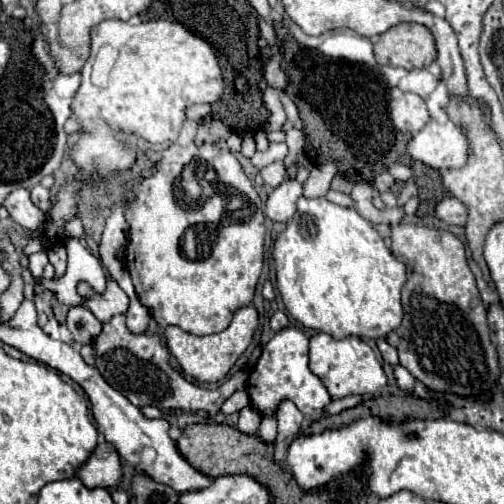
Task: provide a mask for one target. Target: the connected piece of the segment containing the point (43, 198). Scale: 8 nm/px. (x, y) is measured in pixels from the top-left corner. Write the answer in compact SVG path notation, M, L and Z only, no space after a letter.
M35 185L31 189L31 199L33 199L33 205L39 207L43 213L47 213L47 209L51 207L51 193L43 185Z

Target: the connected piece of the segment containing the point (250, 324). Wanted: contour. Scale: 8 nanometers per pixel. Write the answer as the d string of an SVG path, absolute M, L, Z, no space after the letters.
M247 305L247 307L241 307L233 315L231 325L225 331L221 331L221 333L197 337L197 335L181 331L175 325L169 325L165 329L165 343L169 347L169 353L177 359L177 363L181 365L181 369L187 375L191 375L193 379L203 381L203 383L215 383L215 381L225 379L229 369L235 365L235 361L245 353L245 349L249 347L249 343L253 339L257 323L259 323L257 321L257 309L253 305Z

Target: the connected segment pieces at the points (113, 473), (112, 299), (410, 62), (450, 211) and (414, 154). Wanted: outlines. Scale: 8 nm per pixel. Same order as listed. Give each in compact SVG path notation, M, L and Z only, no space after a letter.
M99 443L91 457L75 471L75 477L85 483L85 487L105 487L113 489L123 477L119 453L111 443Z
M107 279L105 291L101 295L89 293L85 303L81 303L81 307L87 307L101 323L107 323L113 315L127 311L129 299L113 279Z
M399 23L385 31L375 43L375 59L379 65L417 69L429 67L435 57L435 41L427 27L417 23Z
M447 197L447 199L443 199L435 207L435 217L441 219L441 221L445 221L447 225L461 227L465 223L465 219L467 219L467 209L465 209L465 205L459 199Z
M429 121L407 145L413 161L421 161L433 169L463 167L469 155L465 133L453 121Z

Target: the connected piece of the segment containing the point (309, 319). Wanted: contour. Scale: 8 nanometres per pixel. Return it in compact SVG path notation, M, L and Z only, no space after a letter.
M301 197L297 201L297 213L275 237L273 265L277 271L275 283L285 309L307 329L333 335L333 339L345 339L351 335L377 339L401 325L401 289L407 281L407 267L393 257L375 227L351 207L335 205L325 197Z

